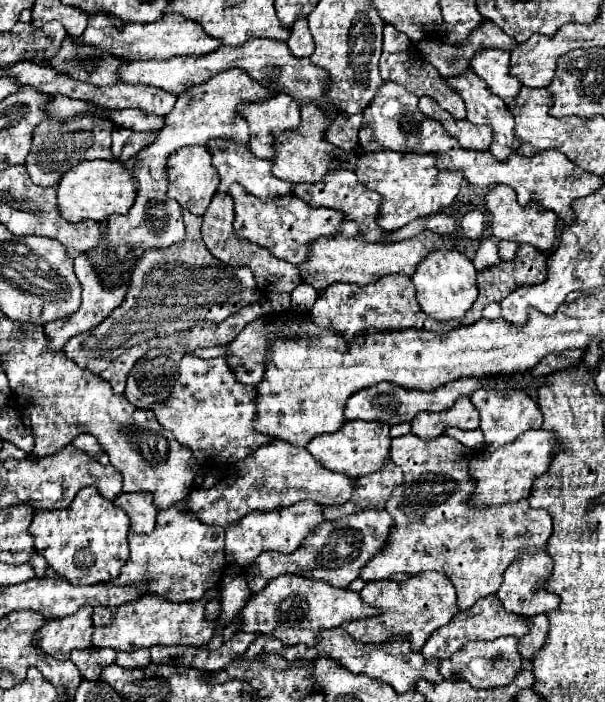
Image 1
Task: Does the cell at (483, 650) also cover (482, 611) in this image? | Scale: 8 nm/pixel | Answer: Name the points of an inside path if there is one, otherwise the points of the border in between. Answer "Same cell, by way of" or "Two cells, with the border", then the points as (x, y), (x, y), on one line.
Two cells, with the border (440, 660), (455, 656), (456, 653), (463, 651), (464, 647), (472, 641), (493, 641), (509, 636), (514, 636), (519, 640)

